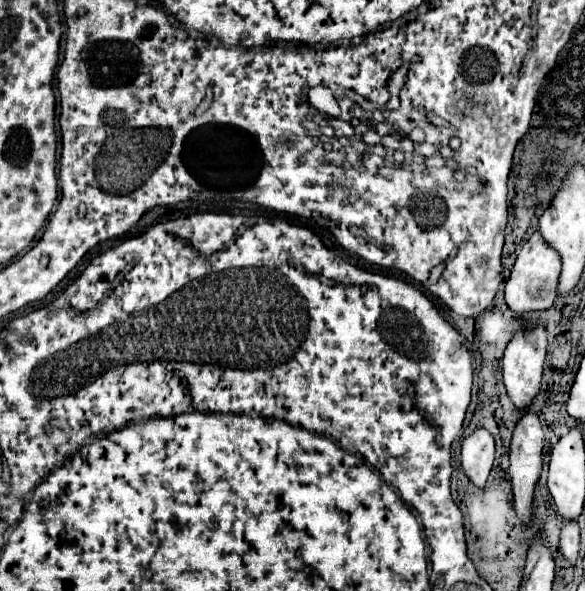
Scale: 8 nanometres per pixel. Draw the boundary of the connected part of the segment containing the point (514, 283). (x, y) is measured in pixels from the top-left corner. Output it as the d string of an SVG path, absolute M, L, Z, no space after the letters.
M534 232L530 236L530 240L522 246L516 264L512 268L512 274L506 282L506 306L512 312L524 314L524 312L536 312L536 310L548 310L554 300L556 300L556 280L560 276L560 258L556 256L556 252L552 252L548 248L548 244L544 244L540 240L540 232Z

